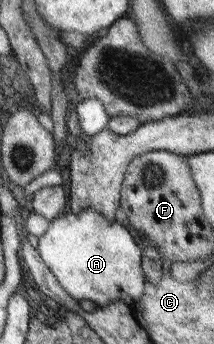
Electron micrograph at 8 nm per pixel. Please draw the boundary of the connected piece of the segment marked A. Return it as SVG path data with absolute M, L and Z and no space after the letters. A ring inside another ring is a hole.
M84 210L79 214L63 214L59 218L55 218L50 223L47 232L39 238L37 251L59 285L74 300L90 299L98 307L107 306L113 300L123 300L125 304L132 306L145 291L143 252L139 244L140 239L121 219L111 222L110 219L103 218L103 215L99 215L94 210Z

